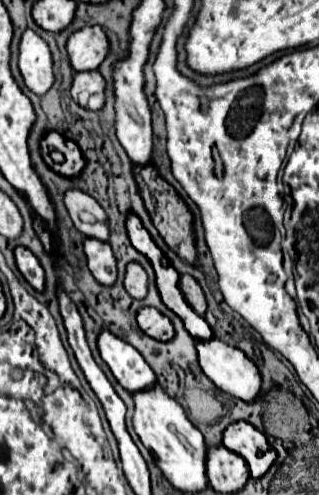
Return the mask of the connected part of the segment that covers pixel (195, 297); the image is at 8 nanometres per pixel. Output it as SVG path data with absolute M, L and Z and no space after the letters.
M181 275L181 279L179 279L179 289L181 289L185 301L191 305L191 309L193 309L197 315L205 315L205 309L207 309L205 295L203 295L199 283L197 283L191 275Z

